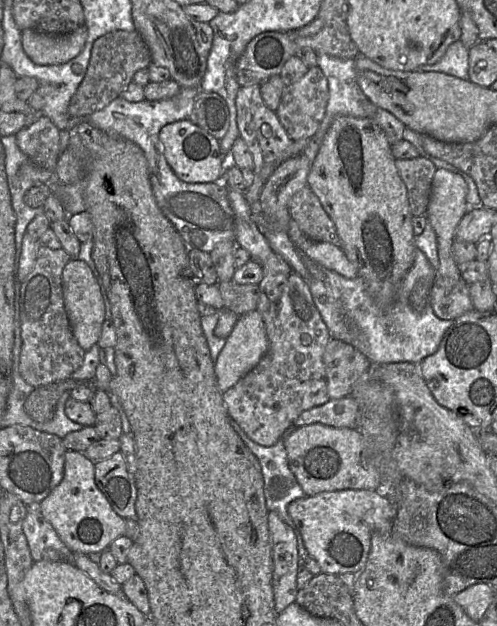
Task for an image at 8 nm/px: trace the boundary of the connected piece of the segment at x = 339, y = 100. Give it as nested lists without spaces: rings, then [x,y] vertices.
[[[325,53],[316,54],[318,66],[328,80],[329,101],[326,108],[325,117],[322,120],[319,129],[317,130],[316,134],[310,138],[309,144],[303,150],[303,152],[309,157],[311,164],[317,156],[324,135],[336,117],[342,115],[369,117],[373,113],[373,105],[375,105],[369,100],[358,85],[355,59],[341,59]]]

